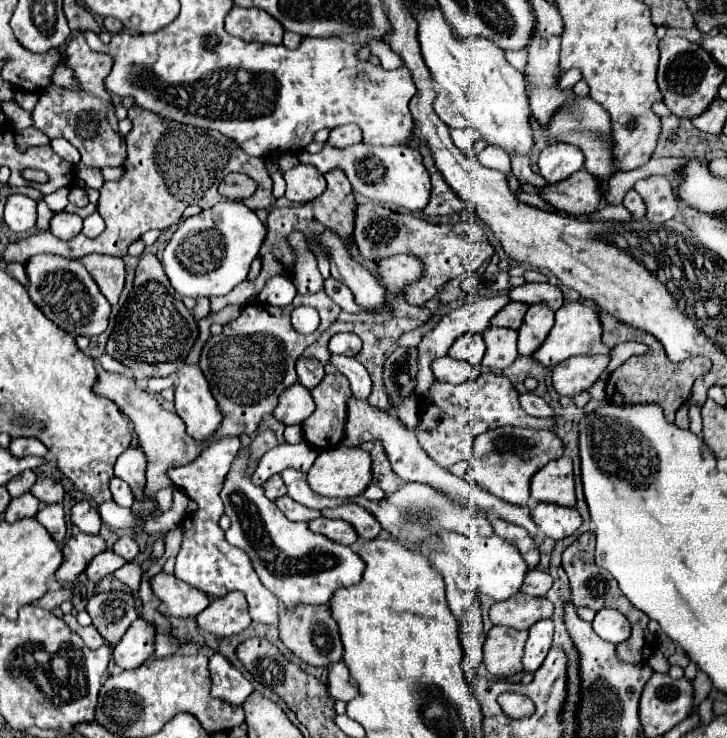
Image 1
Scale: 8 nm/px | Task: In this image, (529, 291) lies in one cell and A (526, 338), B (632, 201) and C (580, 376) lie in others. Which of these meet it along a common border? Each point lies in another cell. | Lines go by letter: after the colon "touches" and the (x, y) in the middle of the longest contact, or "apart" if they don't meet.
A: touches (544, 304)
B: apart
C: apart

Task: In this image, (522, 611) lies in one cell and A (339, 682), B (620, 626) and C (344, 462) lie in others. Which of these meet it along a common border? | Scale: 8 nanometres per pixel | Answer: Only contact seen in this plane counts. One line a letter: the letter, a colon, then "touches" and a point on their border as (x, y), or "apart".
A: apart
B: apart
C: apart

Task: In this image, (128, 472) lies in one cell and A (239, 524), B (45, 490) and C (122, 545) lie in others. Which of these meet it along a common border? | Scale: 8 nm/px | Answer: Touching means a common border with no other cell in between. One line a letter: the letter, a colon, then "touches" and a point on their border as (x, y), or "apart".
A: apart
B: apart
C: apart

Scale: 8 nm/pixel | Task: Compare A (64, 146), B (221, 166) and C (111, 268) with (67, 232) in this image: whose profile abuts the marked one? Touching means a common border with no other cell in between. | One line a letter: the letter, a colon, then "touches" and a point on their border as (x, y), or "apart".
A: apart
B: touches (59, 238)
C: apart

